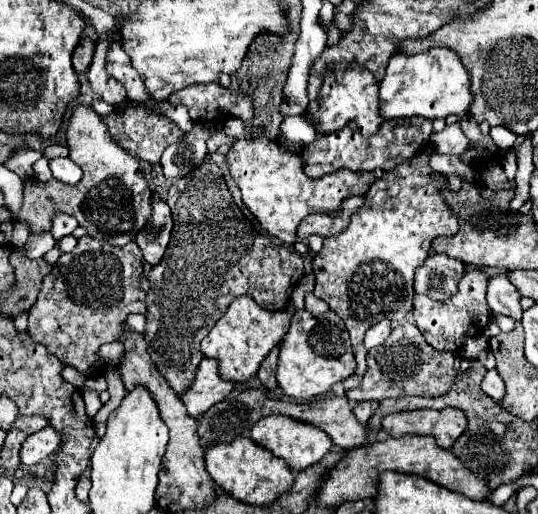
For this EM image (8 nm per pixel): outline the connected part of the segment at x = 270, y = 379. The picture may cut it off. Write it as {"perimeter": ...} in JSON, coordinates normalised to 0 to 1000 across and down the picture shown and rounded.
{"perimeter":[[[513,671],[513,675],[498,687],[498,695],[483,706],[483,718],[480,718],[483,741],[487,741],[502,761],[509,761],[509,757],[517,753],[517,745],[513,745],[513,706],[517,706],[517,687],[520,687],[520,671]]]}

